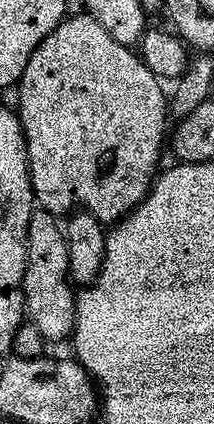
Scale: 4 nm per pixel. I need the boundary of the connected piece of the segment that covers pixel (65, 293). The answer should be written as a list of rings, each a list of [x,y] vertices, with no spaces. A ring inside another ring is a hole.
[[[32,211],[27,231],[27,265],[23,275],[23,299],[30,323],[41,330],[44,341],[63,340],[75,330],[77,292],[69,275],[69,250],[64,225],[53,212]]]

